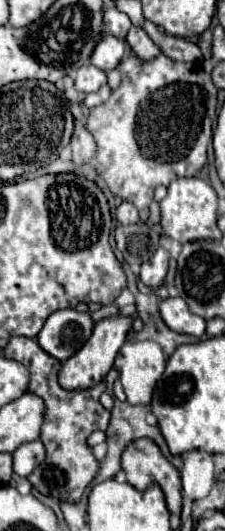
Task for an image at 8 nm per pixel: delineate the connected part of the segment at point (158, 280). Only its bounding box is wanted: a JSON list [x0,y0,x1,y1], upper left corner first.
[139,247,169,291]

